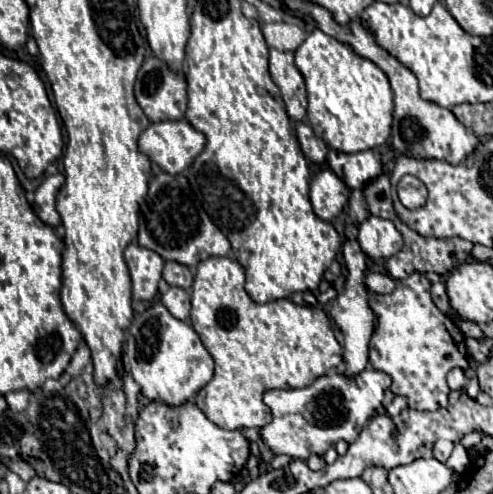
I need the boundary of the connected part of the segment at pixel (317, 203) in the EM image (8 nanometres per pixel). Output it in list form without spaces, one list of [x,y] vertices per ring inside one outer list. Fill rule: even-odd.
[[[323,166],[311,180],[311,206],[321,220],[331,220],[347,204],[349,190],[345,182],[327,166]]]

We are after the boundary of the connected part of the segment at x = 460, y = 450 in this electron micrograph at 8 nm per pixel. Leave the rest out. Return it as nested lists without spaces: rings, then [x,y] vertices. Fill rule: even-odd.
[[[456,444],[445,465],[460,474],[463,474],[463,472],[470,466],[470,463],[471,460],[467,450],[462,444]]]

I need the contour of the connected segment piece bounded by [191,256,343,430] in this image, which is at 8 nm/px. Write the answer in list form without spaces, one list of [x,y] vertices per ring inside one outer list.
[[[209,256],[197,268],[191,298],[191,326],[199,334],[205,350],[215,360],[213,380],[197,394],[195,402],[211,422],[227,430],[263,428],[267,422],[271,422],[271,412],[263,404],[265,390],[309,386],[317,378],[337,370],[337,366],[343,362],[341,346],[335,340],[335,332],[323,310],[297,306],[287,298],[257,304],[245,292],[243,280],[245,270],[237,260],[227,256]]]

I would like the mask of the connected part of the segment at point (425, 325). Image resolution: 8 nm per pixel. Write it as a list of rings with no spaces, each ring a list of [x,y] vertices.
[[[415,272],[403,280],[391,294],[371,294],[369,304],[375,312],[375,330],[369,340],[369,362],[375,370],[391,376],[391,392],[409,398],[415,410],[437,410],[447,406],[449,386],[445,374],[453,368],[467,368],[469,354],[465,336],[457,324],[443,314],[431,300],[431,282],[425,274]]]

